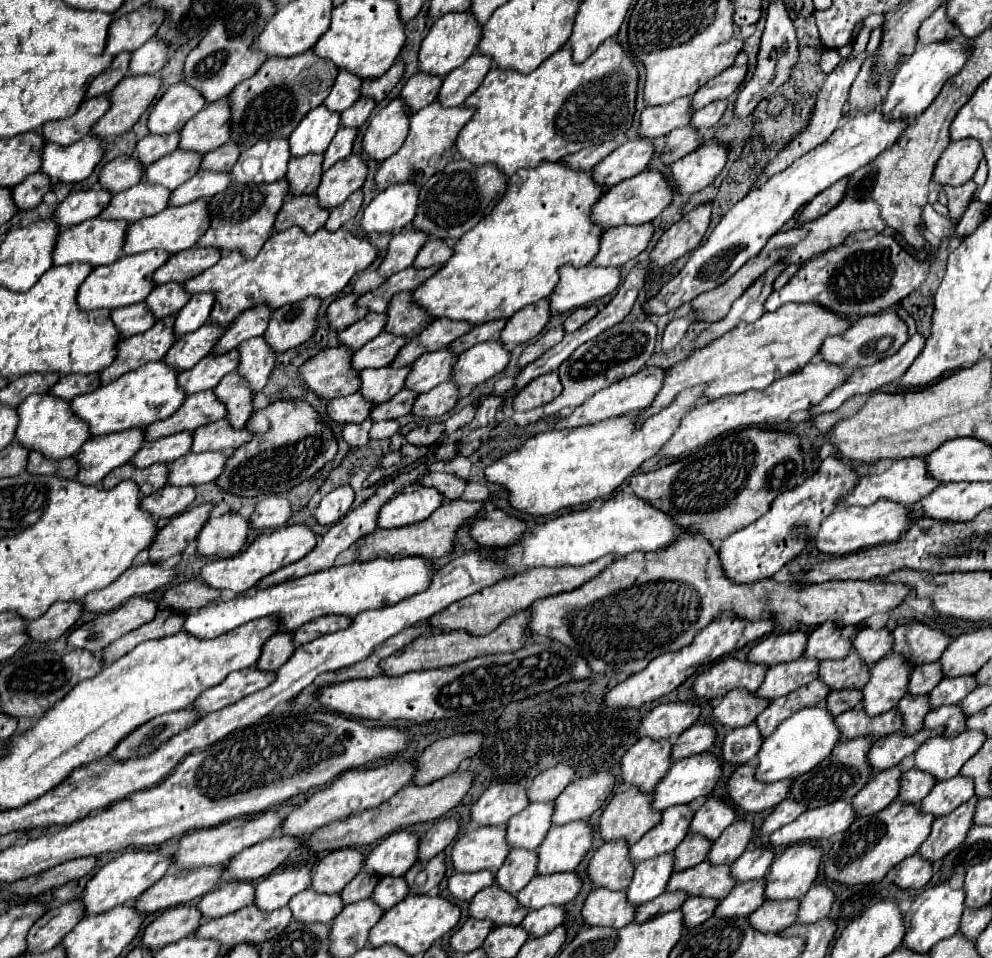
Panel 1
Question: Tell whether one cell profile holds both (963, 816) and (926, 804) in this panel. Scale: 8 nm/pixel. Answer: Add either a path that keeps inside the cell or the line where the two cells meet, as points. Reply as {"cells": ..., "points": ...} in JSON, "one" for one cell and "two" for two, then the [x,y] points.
{"cells":"two","points":[[936,817],[950,814],[955,808],[962,806],[975,795]]}

